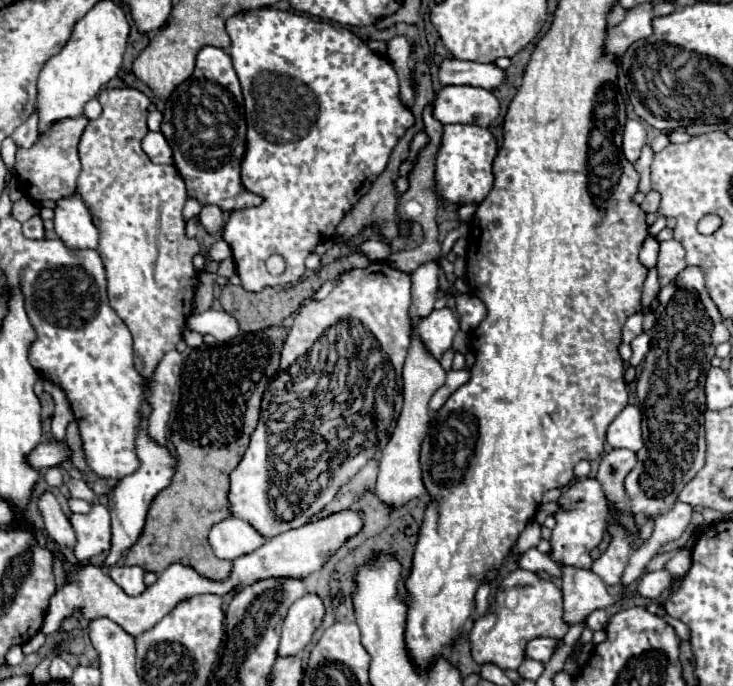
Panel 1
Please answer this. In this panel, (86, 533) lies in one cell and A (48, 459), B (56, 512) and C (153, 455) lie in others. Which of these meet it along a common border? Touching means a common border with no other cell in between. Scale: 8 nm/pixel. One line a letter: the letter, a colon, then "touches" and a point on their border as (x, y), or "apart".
A: apart
B: touches (73, 530)
C: touches (110, 528)

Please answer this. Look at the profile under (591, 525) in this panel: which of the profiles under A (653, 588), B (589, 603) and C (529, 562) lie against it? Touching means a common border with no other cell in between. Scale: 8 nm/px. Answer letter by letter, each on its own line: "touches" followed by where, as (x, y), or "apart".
A: apart
B: touches (575, 566)
C: touches (552, 560)

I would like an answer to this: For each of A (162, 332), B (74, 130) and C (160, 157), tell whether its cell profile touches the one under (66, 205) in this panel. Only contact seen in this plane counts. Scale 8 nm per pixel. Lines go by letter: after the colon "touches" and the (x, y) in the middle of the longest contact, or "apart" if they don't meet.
A: touches (91, 218)
B: touches (65, 196)
C: apart

